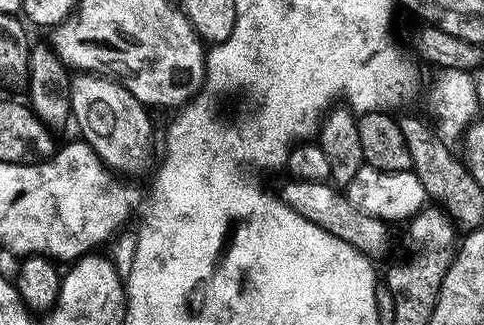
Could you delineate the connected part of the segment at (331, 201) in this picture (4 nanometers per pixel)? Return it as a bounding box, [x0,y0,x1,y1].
[282,181,389,257]

